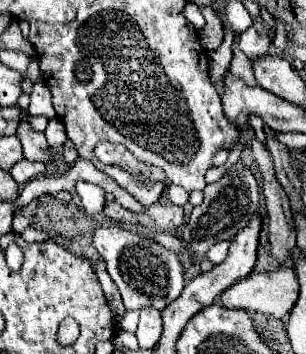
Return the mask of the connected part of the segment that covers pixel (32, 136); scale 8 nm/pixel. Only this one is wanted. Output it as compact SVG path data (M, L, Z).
M25 111L21 113L21 119L19 119L17 139L19 139L21 145L23 145L23 155L25 155L25 159L29 159L29 161L43 161L43 163L55 159L55 157L51 155L51 151L49 151L49 145L47 145L47 141L45 141L45 135L31 129Z

